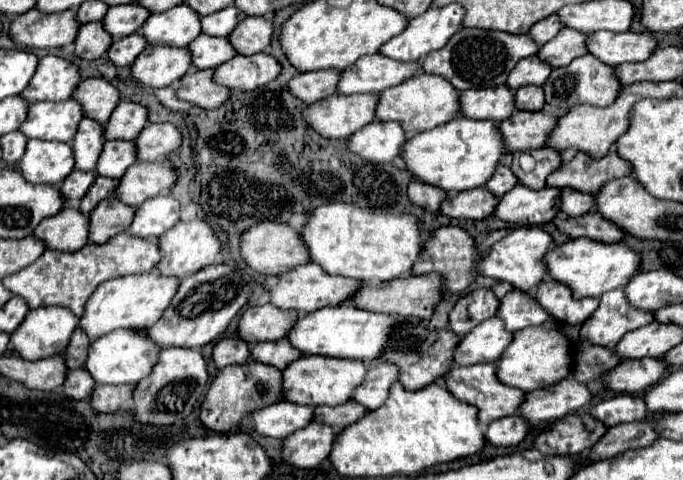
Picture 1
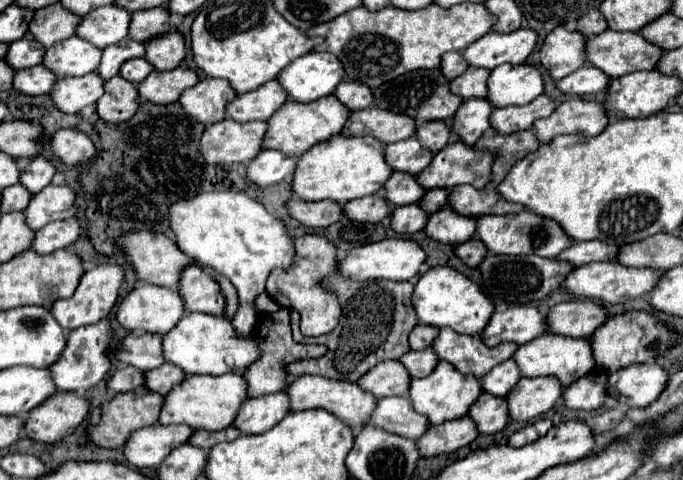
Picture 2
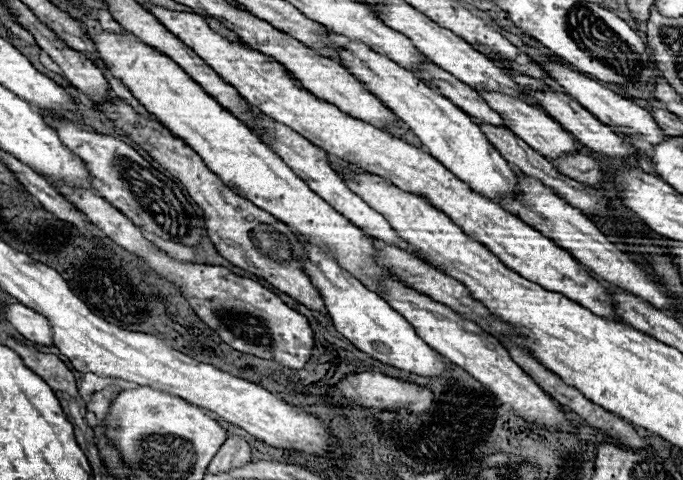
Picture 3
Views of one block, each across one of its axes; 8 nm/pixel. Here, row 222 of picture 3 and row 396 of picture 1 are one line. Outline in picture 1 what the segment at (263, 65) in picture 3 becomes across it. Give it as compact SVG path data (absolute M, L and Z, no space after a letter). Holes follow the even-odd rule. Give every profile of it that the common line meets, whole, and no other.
M476 364L476 366L464 366L464 368L452 368L450 374L446 376L448 380L448 390L462 402L468 402L472 406L476 406L480 412L478 412L478 420L482 426L488 426L490 422L498 420L498 418L504 418L504 416L510 416L510 414L516 414L526 392L518 390L518 388L512 388L512 386L506 386L498 380L496 376L496 364Z

